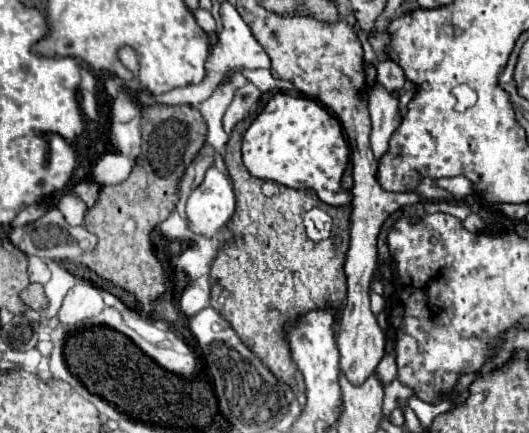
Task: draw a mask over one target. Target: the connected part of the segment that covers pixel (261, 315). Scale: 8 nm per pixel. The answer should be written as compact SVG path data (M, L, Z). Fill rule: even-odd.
M252 118L242 120L232 136L230 142L226 146L226 166L230 172L230 178L234 182L234 192L236 192L236 214L234 220L228 224L228 228L234 232L234 244L226 246L218 258L212 264L212 274L210 274L210 284L212 284L212 308L216 308L236 330L236 334L240 334L240 340L268 366L268 370L280 378L284 384L288 386L296 386L296 366L294 360L290 356L290 346L286 342L286 326L288 326L288 316L294 312L300 314L308 314L310 310L320 310L320 308L332 308L336 312L336 320L340 316L340 310L344 306L346 300L346 274L344 274L344 260L346 260L346 252L348 252L348 244L350 244L350 214L352 214L352 206L346 208L334 208L324 204L314 190L294 190L294 188L282 188L280 196L276 198L266 198L260 190L262 180L250 176L250 172L246 170L246 166L242 164L242 152L240 152L240 144L242 144L242 134L246 132L246 128L252 124ZM310 208L322 208L326 210L332 218L334 218L334 228L328 240L322 240L318 244L310 242L306 238L304 226L302 226L302 218Z

